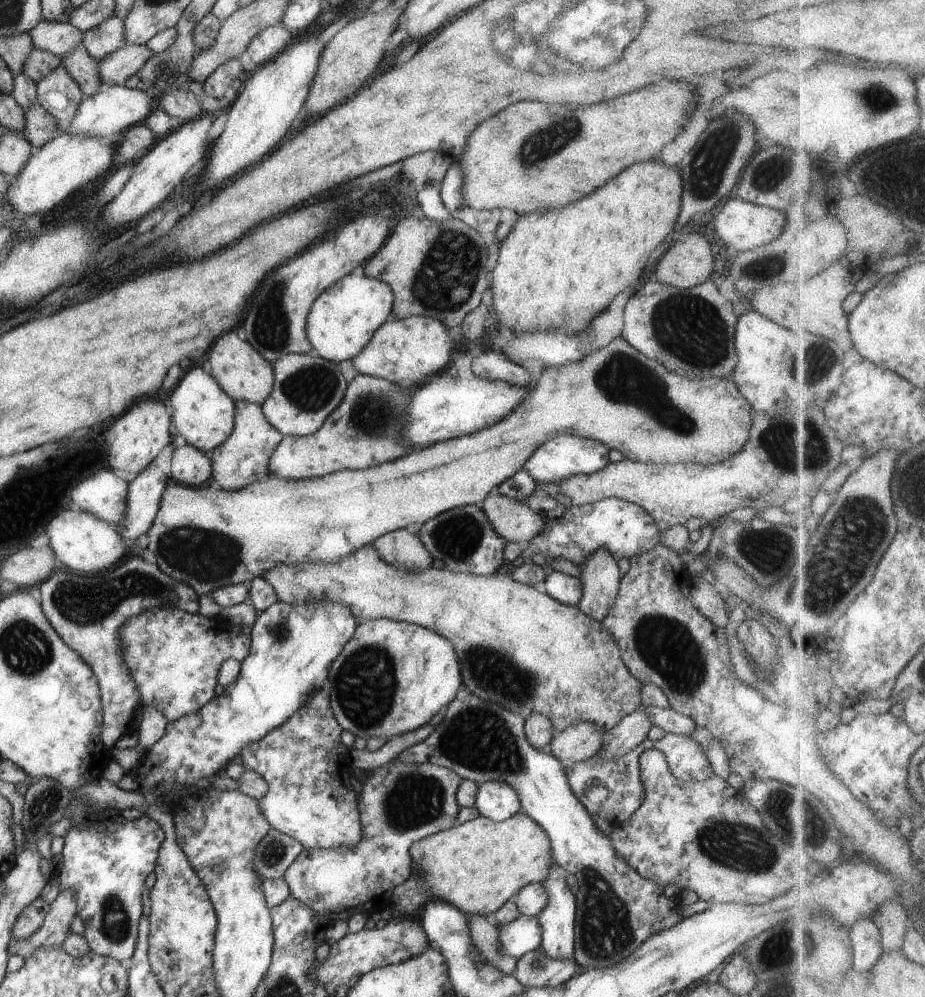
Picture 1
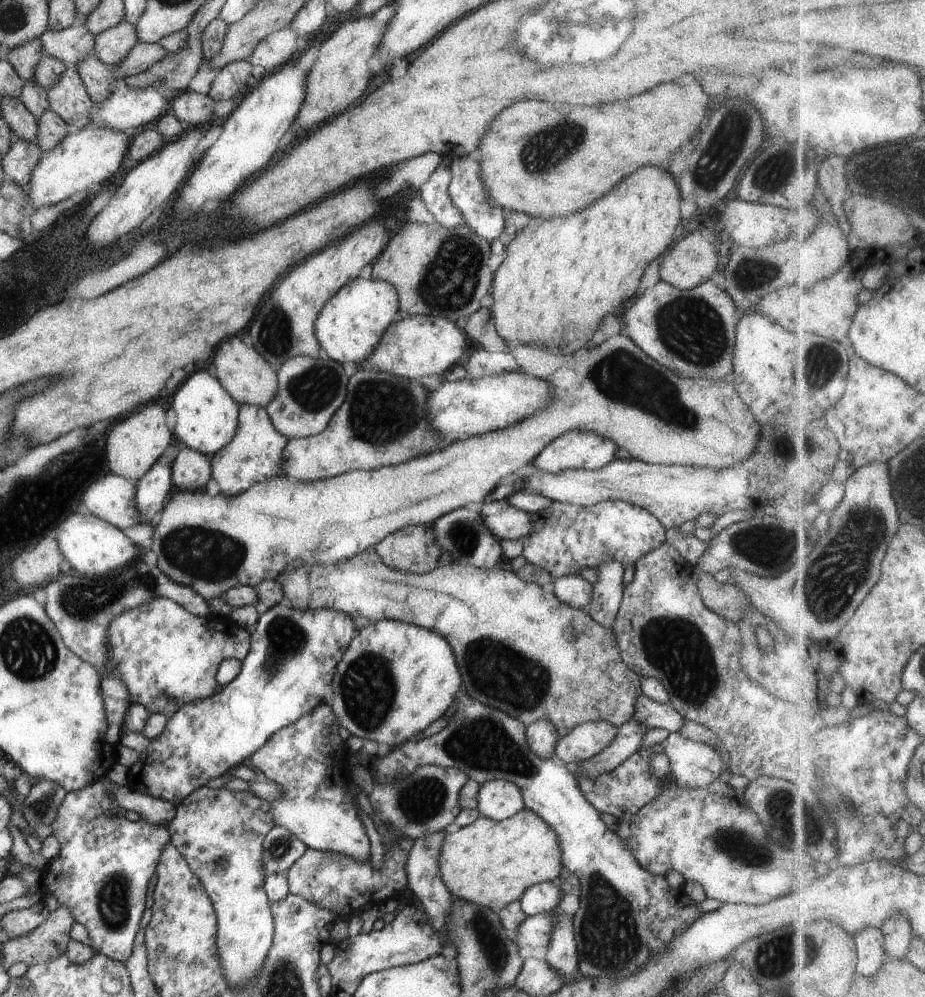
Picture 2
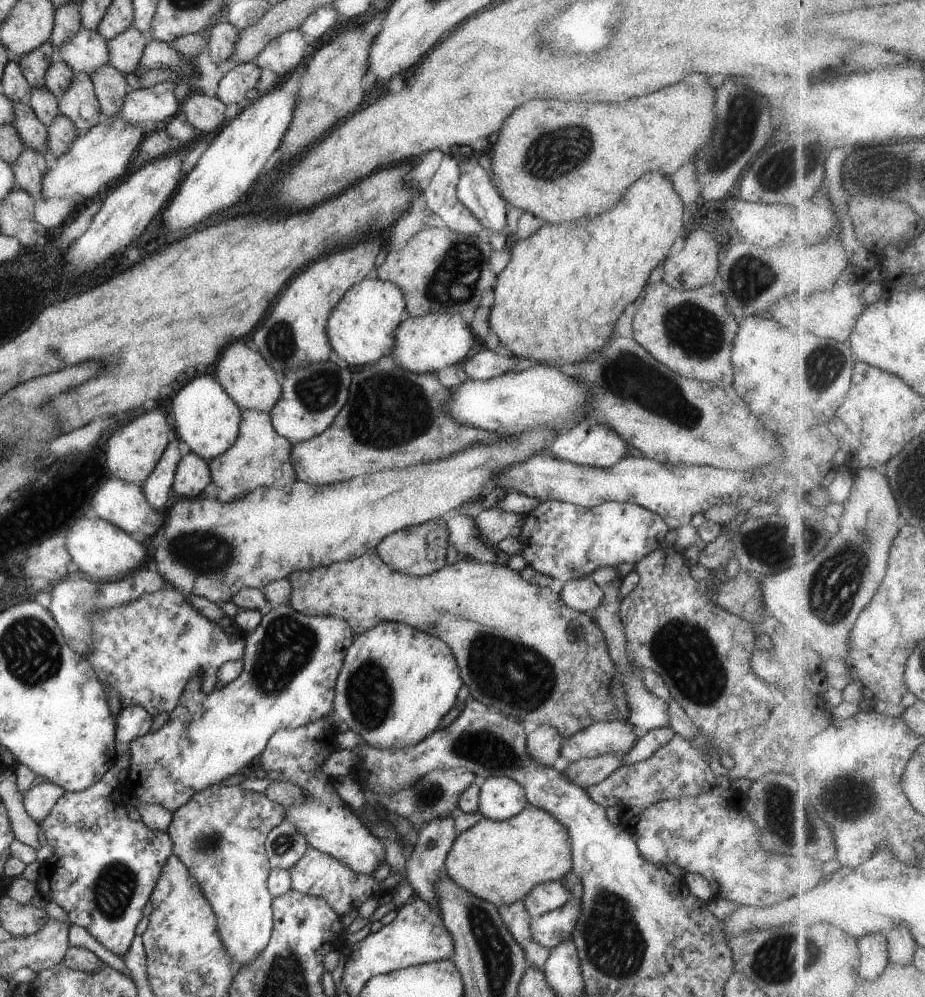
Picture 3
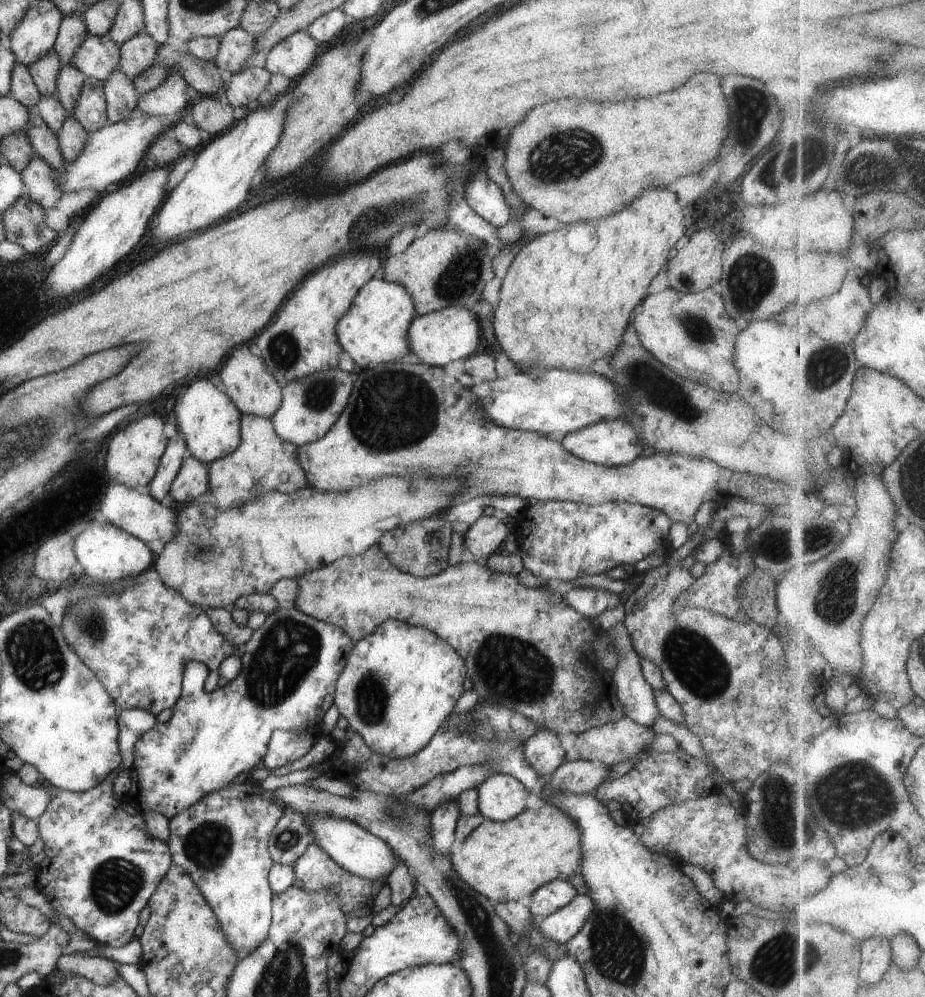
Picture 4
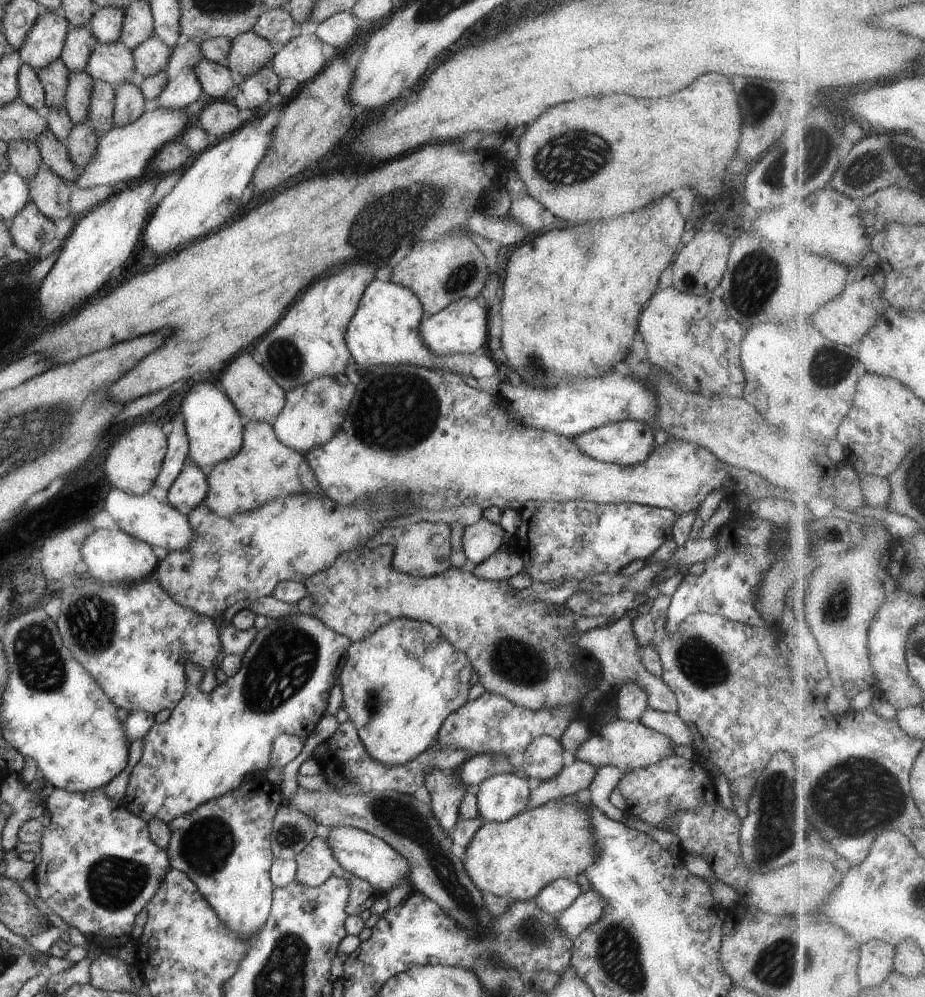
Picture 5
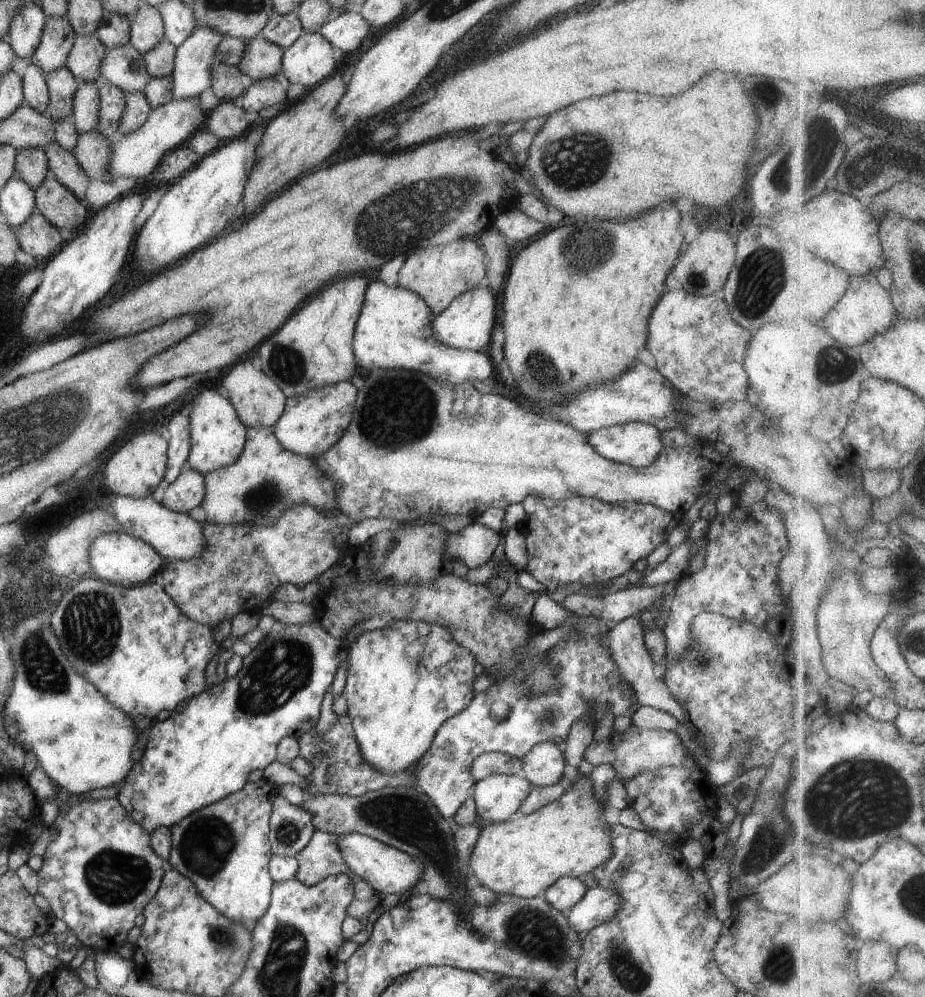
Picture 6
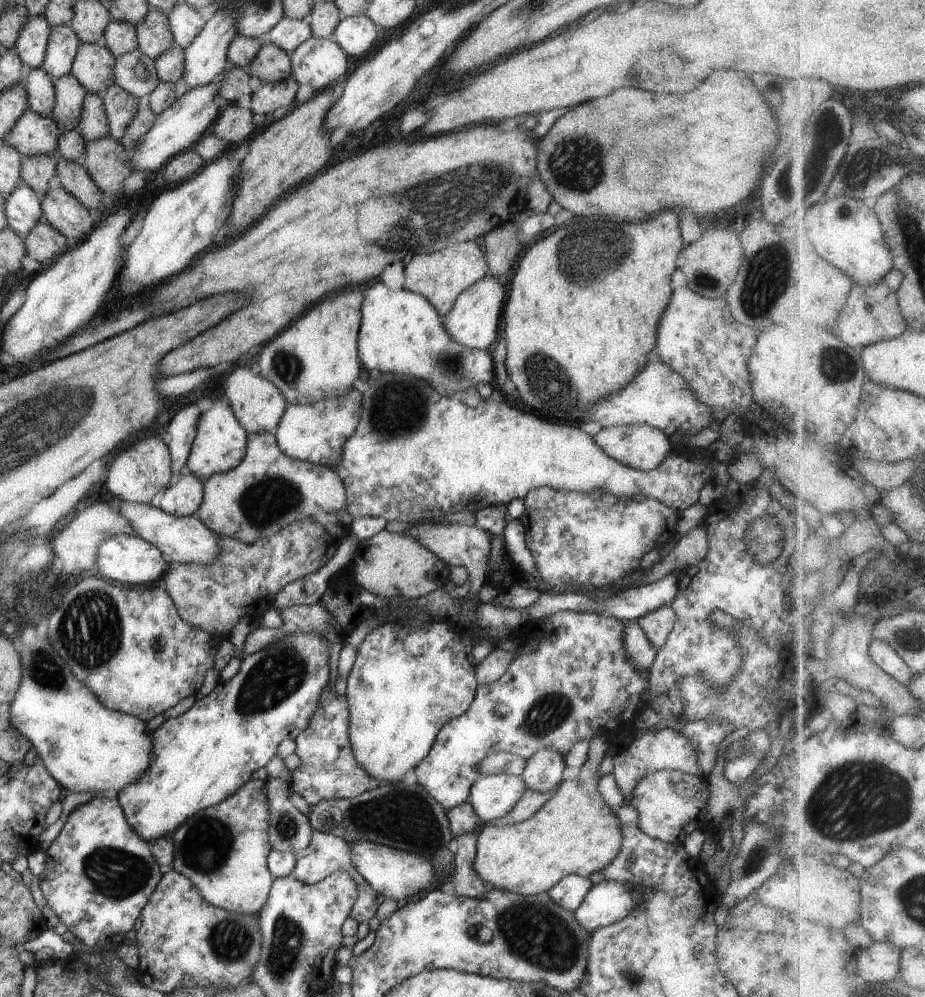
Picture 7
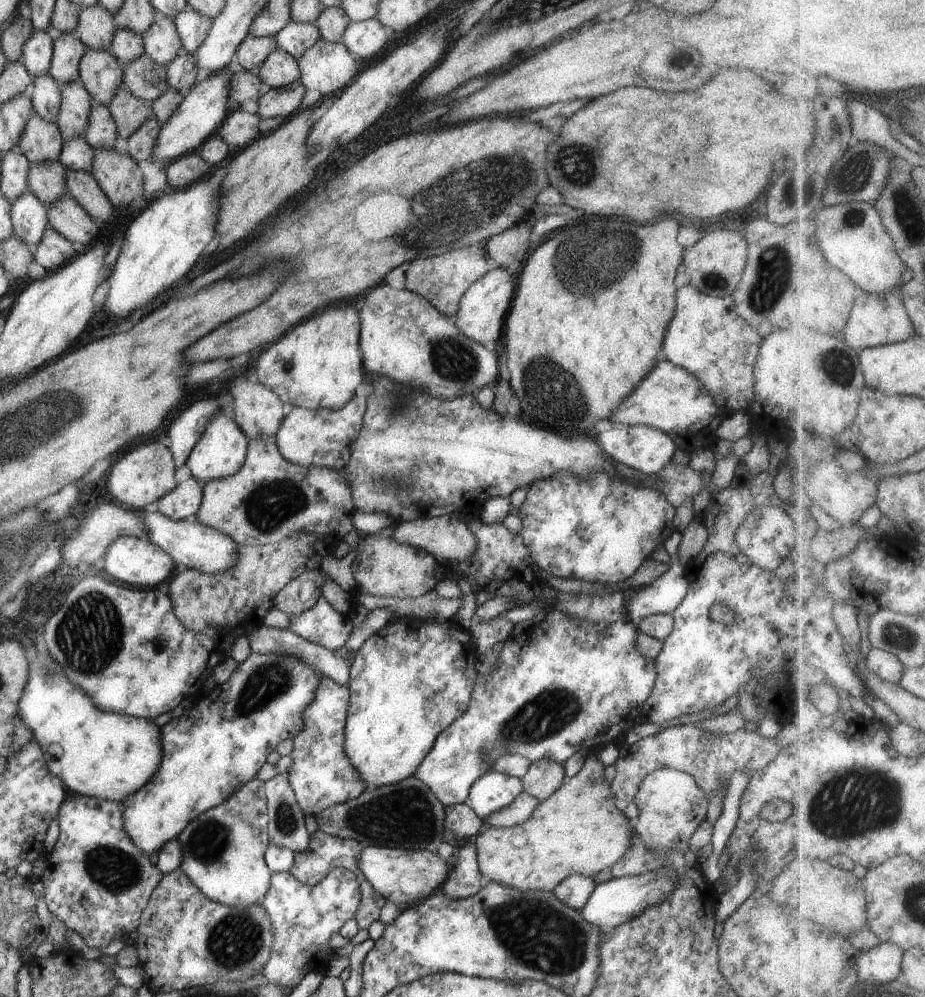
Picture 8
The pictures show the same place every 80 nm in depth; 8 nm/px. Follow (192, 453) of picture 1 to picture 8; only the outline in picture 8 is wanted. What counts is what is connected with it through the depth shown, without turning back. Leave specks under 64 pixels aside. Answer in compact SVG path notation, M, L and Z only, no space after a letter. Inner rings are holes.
M194 477L188 478L158 499L158 512L176 521L186 520L198 512L202 495L202 484Z

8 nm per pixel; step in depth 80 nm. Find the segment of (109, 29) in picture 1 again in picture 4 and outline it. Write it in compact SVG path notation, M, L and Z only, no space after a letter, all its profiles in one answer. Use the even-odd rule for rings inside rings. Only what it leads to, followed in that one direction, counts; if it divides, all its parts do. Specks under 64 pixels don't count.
M142 31L120 46L119 70L130 80L134 80L139 74L157 64L155 61L159 53L159 46L148 34L142 34Z

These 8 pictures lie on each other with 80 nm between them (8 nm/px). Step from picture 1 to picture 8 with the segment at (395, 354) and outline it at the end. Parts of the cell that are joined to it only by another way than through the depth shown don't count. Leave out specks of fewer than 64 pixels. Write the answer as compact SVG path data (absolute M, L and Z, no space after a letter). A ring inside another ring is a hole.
M492 266L482 278L473 282L464 292L454 319L457 327L468 338L487 346L493 346L502 340L501 332L517 287L514 278L515 276L507 268Z

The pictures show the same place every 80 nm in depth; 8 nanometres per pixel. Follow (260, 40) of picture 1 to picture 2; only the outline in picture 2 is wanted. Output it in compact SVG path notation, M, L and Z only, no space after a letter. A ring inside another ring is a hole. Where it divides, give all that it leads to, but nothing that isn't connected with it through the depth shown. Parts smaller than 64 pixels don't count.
M290 27L270 33L247 58L254 66L262 66L269 73L280 69L300 52L298 35Z

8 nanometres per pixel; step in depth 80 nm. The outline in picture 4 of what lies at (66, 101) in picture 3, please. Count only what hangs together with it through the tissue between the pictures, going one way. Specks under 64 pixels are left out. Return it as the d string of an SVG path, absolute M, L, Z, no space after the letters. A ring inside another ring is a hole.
M86 77L73 110L73 117L90 135L104 125L110 124L107 117L104 87L104 83L101 80Z

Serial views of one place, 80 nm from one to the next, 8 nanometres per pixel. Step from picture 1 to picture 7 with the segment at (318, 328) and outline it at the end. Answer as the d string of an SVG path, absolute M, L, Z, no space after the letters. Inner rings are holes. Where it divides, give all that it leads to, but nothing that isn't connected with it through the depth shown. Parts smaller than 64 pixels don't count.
M380 280L362 287L362 291L357 347L364 368L424 380L439 395L458 394L478 384L494 383L495 368L490 351L457 343L427 298L406 288L392 290Z

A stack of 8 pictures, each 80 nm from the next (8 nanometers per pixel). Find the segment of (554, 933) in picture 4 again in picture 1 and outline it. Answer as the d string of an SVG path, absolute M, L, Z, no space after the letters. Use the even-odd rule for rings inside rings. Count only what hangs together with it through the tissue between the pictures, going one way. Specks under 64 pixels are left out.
M520 915L514 922L499 926L501 953L519 959L527 952L541 948L541 926L537 916Z

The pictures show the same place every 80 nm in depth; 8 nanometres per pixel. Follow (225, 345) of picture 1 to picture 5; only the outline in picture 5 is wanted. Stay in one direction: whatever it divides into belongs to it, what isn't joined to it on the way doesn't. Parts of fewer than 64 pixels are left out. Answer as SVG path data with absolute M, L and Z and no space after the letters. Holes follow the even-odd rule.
M250 350L240 352L226 365L217 384L232 401L245 421L252 420L273 425L285 407L286 391L273 381L261 364L256 363Z

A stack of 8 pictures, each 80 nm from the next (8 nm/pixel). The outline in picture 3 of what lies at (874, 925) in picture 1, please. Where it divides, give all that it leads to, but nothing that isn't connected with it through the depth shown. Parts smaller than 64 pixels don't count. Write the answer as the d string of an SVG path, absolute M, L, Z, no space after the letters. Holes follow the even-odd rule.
M872 934L860 940L863 950L862 974L868 980L878 980L891 962L889 950L889 936L885 934Z

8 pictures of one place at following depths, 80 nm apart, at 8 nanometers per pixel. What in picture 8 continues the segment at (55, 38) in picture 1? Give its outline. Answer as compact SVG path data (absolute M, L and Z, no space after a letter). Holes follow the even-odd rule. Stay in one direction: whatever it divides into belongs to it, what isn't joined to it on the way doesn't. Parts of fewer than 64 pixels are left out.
M146 54L122 67L124 86L142 100L155 101L170 88L165 68Z

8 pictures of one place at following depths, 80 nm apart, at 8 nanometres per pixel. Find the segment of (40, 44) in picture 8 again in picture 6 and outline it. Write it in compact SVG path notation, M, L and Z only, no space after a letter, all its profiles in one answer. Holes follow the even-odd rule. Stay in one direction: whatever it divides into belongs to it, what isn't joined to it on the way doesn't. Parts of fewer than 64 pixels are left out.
M24 3L12 21L8 39L15 56L30 63L40 44L47 17L40 5Z

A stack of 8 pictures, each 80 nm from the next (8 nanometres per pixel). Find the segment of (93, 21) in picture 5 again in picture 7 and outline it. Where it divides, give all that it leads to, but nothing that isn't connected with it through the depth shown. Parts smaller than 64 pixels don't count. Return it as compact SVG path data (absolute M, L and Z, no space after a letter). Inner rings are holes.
M112 19L107 24L100 43L104 44L116 59L132 52L139 48L136 26Z

